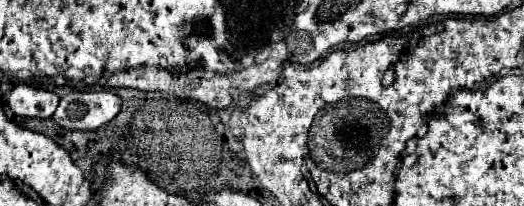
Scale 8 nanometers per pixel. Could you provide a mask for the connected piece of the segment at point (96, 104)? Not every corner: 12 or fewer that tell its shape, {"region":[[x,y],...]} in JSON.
{"region":[[109,90],[69,92],[53,120],[89,132],[111,122],[121,98]]}

